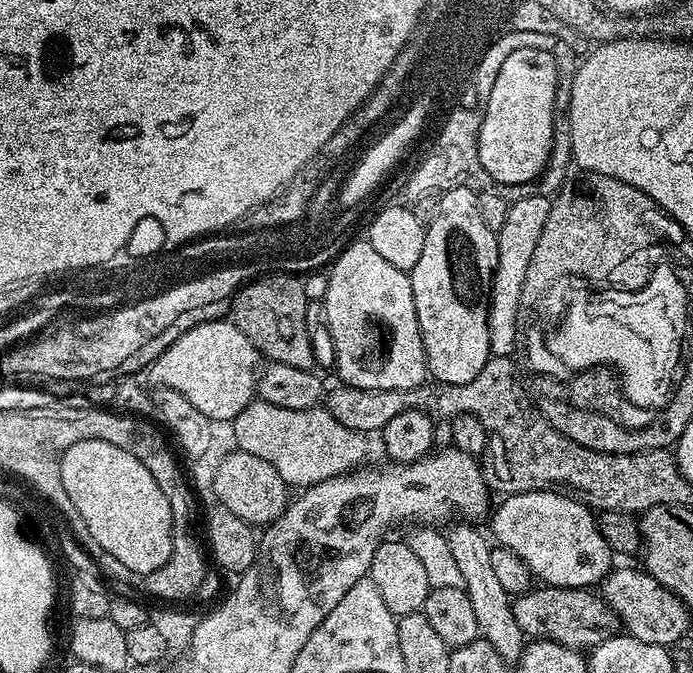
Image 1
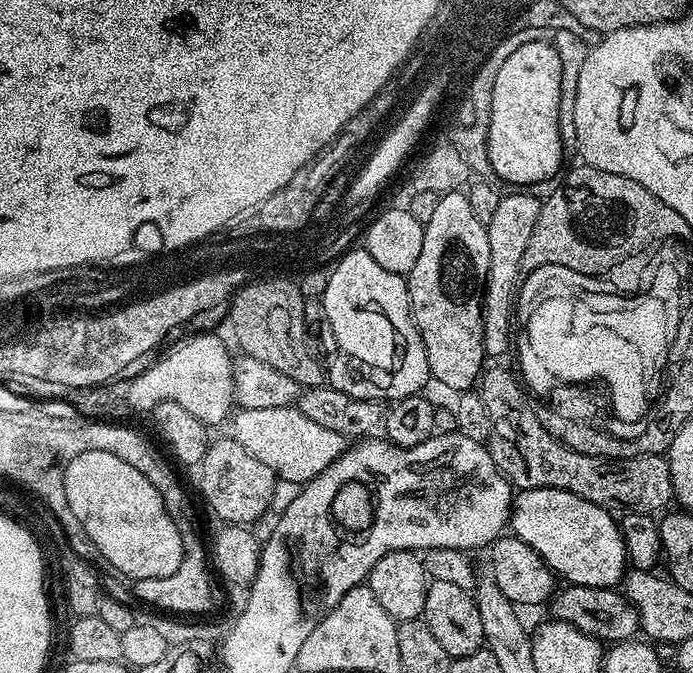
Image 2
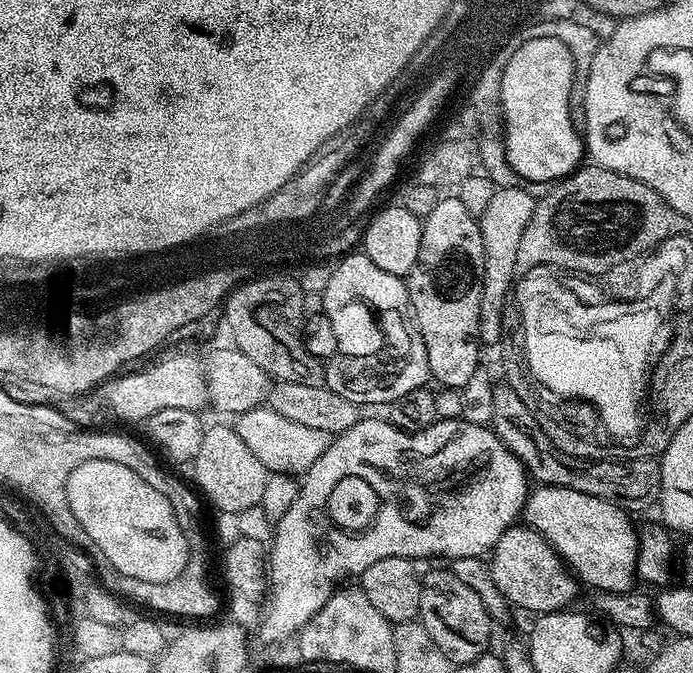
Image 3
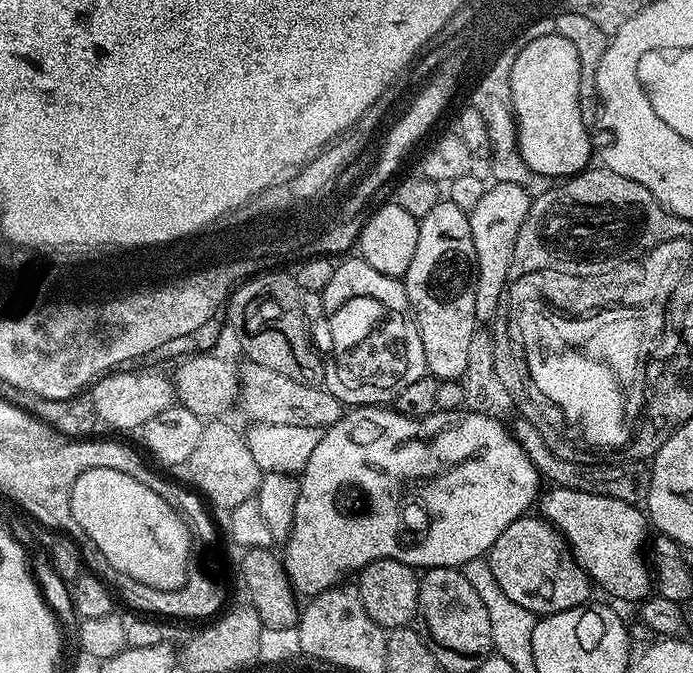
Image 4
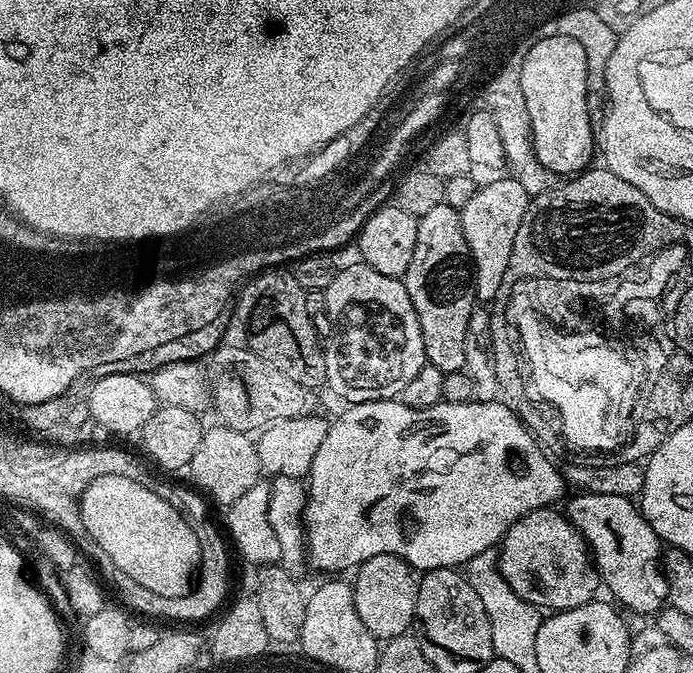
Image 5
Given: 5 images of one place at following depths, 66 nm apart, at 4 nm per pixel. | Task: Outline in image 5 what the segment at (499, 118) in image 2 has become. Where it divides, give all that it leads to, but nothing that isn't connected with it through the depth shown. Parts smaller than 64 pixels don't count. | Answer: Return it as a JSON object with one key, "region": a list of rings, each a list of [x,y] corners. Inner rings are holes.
{"region":[[[565,36],[542,38],[527,51],[522,61],[522,98],[526,98],[526,114],[530,118],[532,145],[536,161],[556,178],[571,178],[587,169],[594,156],[594,120],[588,113],[590,93],[586,86],[586,50],[579,42]]]}

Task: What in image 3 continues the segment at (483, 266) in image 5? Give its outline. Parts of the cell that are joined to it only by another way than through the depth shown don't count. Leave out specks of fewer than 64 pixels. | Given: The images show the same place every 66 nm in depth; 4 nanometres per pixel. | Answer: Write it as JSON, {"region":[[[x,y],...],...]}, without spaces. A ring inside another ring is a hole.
{"region":[[[497,188],[494,198],[490,198],[490,206],[486,206],[486,210],[480,215],[480,229],[482,230],[482,246],[484,247],[484,285],[482,286],[482,302],[480,303],[480,313],[478,314],[478,330],[480,331],[480,342],[481,345],[488,346],[488,344],[499,345],[501,343],[502,337],[505,335],[504,330],[504,318],[506,315],[506,309],[508,300],[510,304],[510,297],[514,292],[514,281],[517,279],[517,274],[515,272],[515,263],[517,261],[517,249],[522,242],[522,230],[526,230],[526,222],[530,222],[530,214],[534,214],[534,206],[536,205],[537,197],[529,194],[526,190],[521,188]]]}

